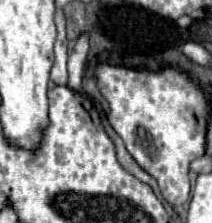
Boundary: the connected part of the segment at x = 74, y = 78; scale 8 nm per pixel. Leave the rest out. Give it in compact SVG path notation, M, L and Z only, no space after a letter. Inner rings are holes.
M83 33L75 42L72 52L69 54L68 68L68 86L79 92L84 93L82 88L82 77L84 66L89 54L89 35Z

